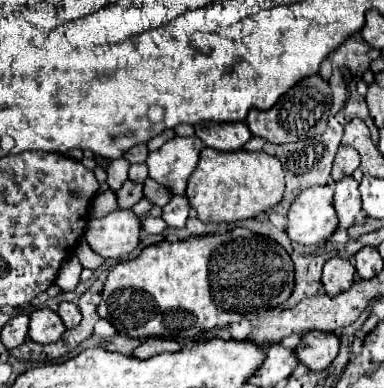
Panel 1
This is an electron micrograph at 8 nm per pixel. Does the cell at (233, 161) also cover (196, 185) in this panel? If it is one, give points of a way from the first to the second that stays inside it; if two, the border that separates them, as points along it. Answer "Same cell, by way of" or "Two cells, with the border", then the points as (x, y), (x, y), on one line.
Same cell, by way of (214, 175)

